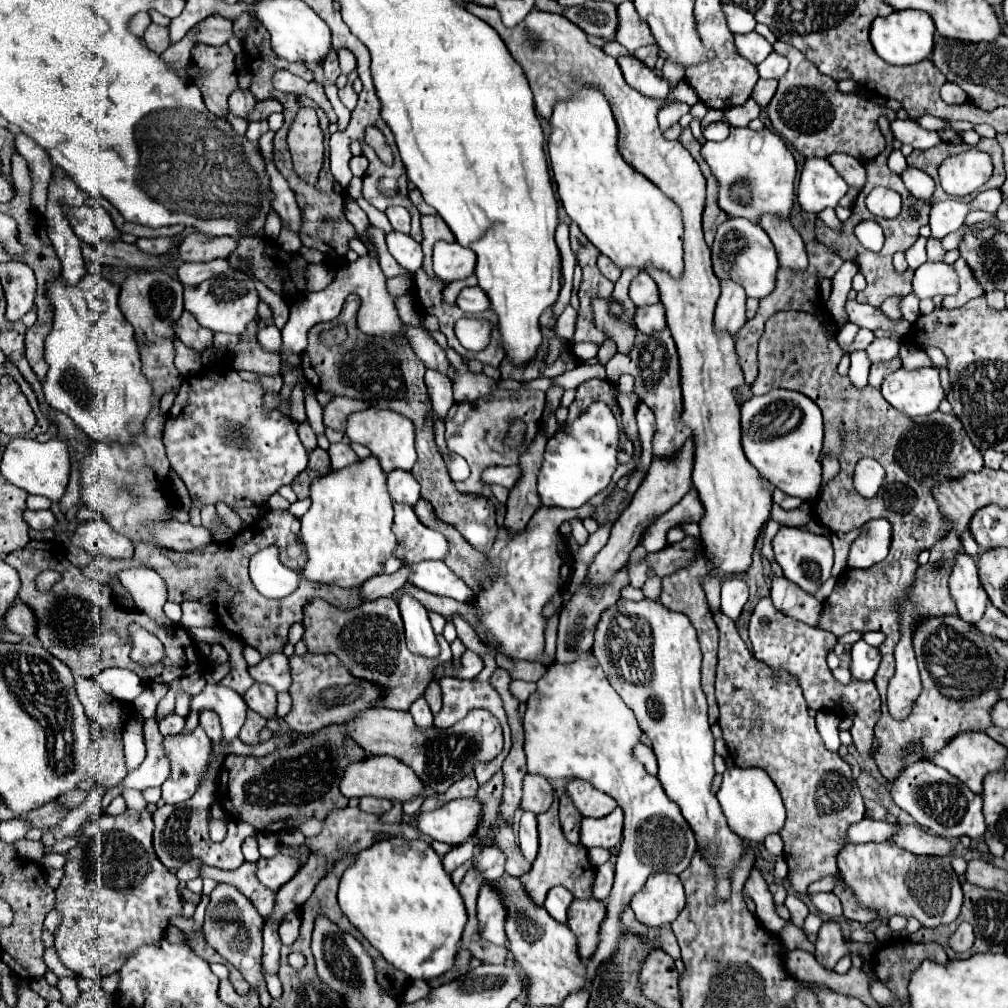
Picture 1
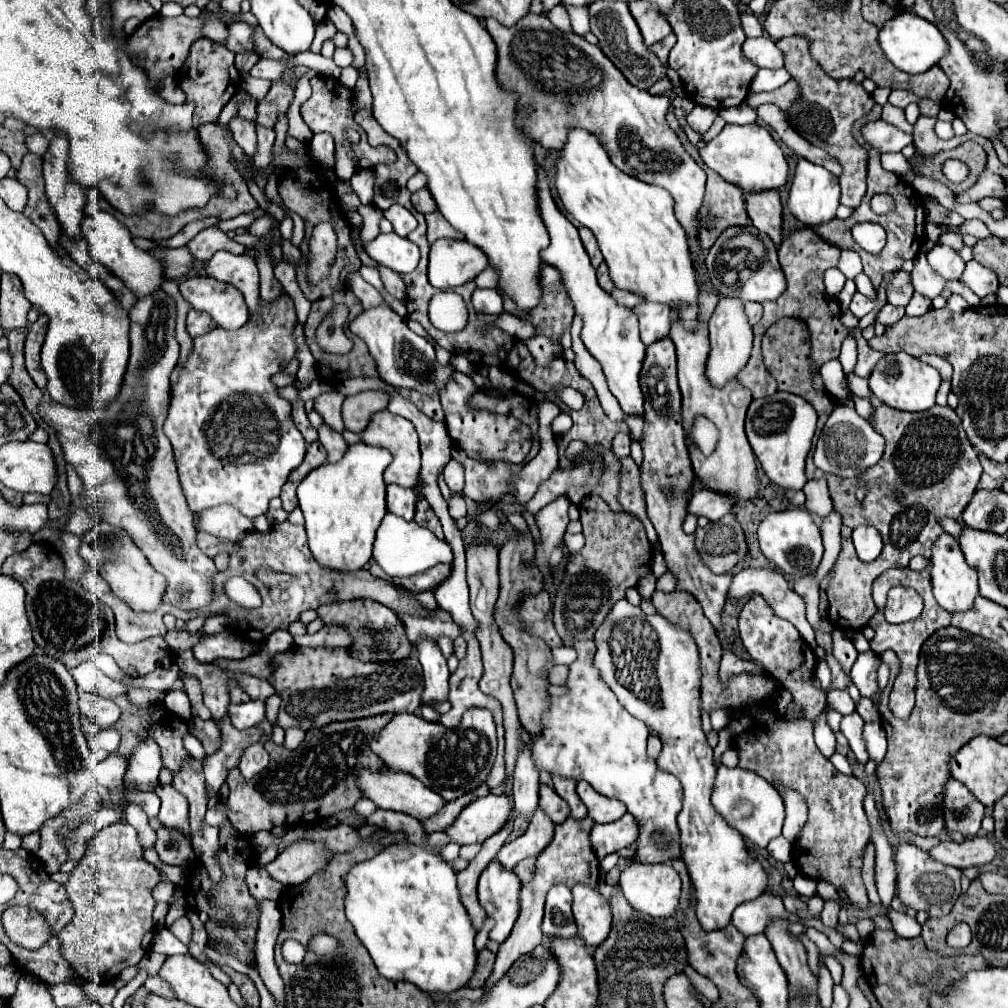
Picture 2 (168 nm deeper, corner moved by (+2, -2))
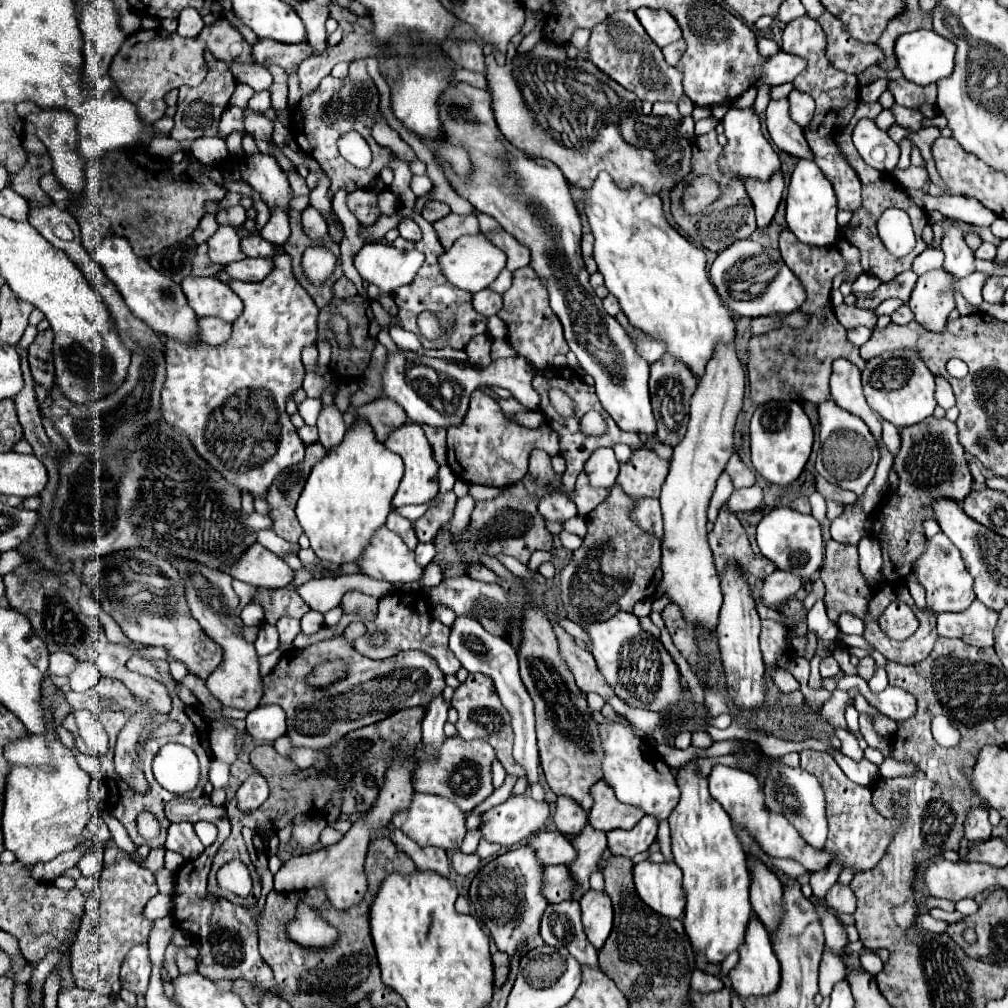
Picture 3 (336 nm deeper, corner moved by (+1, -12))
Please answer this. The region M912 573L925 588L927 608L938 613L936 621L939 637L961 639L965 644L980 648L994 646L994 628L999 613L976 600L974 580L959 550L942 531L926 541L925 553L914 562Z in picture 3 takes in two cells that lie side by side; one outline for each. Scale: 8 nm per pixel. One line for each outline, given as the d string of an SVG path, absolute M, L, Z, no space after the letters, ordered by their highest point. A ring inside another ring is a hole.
M942 531L926 541L925 553L914 562L912 573L925 588L927 608L935 613L963 612L976 599L974 580L961 559L959 550Z
M974 600L967 610L956 613L938 613L939 637L957 638L965 644L987 648L994 646L994 628L999 613Z

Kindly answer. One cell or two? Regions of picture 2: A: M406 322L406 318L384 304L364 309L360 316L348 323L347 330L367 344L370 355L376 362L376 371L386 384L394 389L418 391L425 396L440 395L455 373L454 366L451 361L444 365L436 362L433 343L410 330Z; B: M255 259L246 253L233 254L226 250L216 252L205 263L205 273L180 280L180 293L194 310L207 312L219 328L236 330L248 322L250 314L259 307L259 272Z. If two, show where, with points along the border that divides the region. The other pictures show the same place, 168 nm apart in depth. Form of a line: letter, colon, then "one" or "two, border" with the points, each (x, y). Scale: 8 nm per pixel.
A: one
B: two, border (204, 274), (226, 281), (235, 287), (242, 294), (247, 310), (250, 313)

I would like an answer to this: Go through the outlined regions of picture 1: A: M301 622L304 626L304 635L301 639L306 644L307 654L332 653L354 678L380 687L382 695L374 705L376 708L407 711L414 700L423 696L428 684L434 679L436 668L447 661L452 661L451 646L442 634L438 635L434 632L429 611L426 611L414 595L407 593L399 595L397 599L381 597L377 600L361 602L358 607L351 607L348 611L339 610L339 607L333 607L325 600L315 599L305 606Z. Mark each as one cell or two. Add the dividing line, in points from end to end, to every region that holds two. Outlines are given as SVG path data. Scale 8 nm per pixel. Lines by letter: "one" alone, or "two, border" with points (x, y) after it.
A: two, border (397, 599), (404, 640), (412, 653), (430, 657), (437, 655), (437, 634)

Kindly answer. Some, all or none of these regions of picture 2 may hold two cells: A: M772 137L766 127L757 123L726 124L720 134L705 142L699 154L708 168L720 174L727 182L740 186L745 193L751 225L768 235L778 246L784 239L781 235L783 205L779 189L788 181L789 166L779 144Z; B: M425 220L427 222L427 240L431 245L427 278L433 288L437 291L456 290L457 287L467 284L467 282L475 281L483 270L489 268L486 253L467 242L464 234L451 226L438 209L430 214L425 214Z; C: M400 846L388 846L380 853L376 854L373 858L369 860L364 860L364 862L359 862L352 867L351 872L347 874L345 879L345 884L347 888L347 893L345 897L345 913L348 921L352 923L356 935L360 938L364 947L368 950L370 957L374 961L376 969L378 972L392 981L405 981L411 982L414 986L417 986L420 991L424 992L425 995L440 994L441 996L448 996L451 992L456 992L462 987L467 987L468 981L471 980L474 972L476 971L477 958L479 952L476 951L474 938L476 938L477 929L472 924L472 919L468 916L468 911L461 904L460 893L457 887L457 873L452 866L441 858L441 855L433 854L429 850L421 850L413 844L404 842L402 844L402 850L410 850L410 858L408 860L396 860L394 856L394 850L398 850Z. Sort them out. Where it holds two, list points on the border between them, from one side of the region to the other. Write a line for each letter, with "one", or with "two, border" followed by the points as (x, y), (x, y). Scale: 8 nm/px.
A: two, border (778, 189), (768, 188), (745, 193)
B: two, border (464, 239), (440, 237), (431, 245)
C: one

